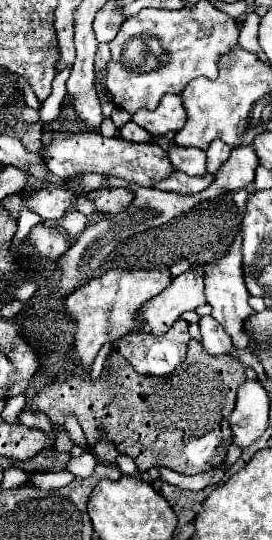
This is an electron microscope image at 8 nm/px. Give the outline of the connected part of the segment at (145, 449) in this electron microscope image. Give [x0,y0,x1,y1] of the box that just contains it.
[32,340,246,474]

